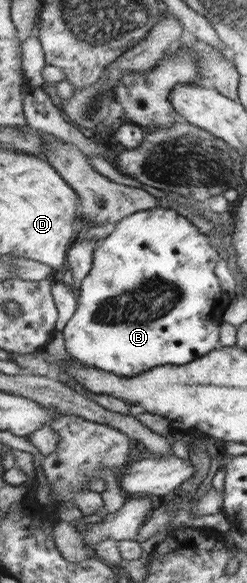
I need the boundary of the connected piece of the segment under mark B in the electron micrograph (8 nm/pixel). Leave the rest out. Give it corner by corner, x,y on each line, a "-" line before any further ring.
168,206
142,210
116,223
111,231
111,235
96,249
93,269
85,278
81,288
79,309
66,330
64,330
67,349
70,351
71,356
88,366
95,366
100,370
113,372
118,376
132,377
142,375
144,372
151,371
156,367
163,367
164,365
190,364
220,348
220,324
222,324
222,318
220,316
210,316
210,318
206,316
206,314
214,314
222,306
222,302
226,300
226,292
224,292
222,282
220,282
220,278
216,274
218,262
222,258
220,253
212,244
211,238
206,234
202,234
202,230
194,222
191,222
186,216
182,216
176,210
169,209

